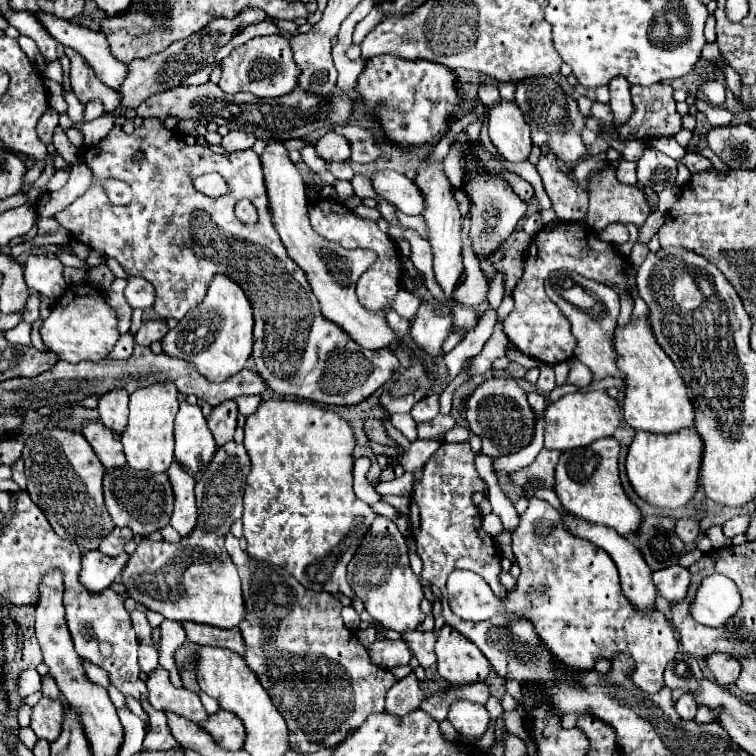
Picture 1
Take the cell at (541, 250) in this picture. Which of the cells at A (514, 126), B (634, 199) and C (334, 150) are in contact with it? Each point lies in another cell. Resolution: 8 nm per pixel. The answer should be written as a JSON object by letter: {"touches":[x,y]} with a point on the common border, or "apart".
{"A":"apart","B":{"touches":[589,225]},"C":"apart"}

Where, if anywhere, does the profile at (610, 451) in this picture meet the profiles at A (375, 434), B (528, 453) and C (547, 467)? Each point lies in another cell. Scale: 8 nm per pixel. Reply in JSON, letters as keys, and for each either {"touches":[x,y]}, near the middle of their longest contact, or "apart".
{"A":"apart","B":"apart","C":{"touches":[555,469]}}

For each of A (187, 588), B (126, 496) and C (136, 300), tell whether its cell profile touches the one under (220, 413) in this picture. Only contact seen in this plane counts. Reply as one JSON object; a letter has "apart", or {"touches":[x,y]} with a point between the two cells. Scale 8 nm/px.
{"A":{"touches":[224,444]},"B":"apart","C":"apart"}

